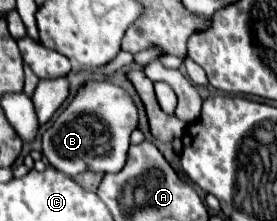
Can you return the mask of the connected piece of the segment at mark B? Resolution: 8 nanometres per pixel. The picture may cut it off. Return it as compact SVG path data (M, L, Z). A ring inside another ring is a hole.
M88 82L72 104L42 134L46 160L68 176L90 172L120 172L126 162L130 134L138 126L138 110L132 98L112 82Z

